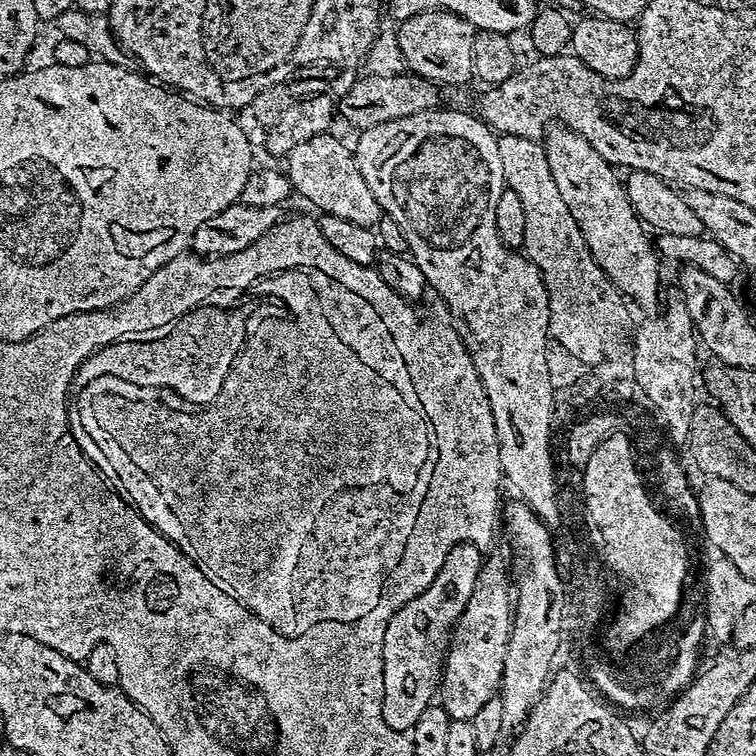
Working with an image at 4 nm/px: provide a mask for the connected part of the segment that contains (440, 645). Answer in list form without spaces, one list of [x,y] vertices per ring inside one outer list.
[[[462,542],[446,554],[446,562],[442,562],[442,570],[418,594],[418,598],[410,598],[394,618],[386,626],[386,638],[382,642],[382,670],[384,671],[384,693],[382,694],[382,718],[386,718],[386,726],[396,732],[407,733],[418,722],[418,717],[426,706],[437,699],[440,678],[444,671],[444,658],[448,655],[448,638],[453,626],[458,622],[462,610],[466,610],[466,602],[470,602],[470,594],[474,594],[474,582],[478,580],[482,563],[482,550],[470,542]]]

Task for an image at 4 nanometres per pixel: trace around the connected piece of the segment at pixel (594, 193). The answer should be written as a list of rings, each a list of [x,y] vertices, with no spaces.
[[[563,126],[553,127],[547,133],[543,146],[554,183],[579,230],[582,230],[582,237],[594,261],[633,305],[636,303],[640,308],[650,308],[646,310],[655,309],[662,300],[659,268],[662,260],[654,244],[652,248],[648,241],[646,225],[636,216],[634,206],[630,206],[621,173],[608,164],[606,158],[590,146],[590,142],[586,142],[581,132],[572,132]]]

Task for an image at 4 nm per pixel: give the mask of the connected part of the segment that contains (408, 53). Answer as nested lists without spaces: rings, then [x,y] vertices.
[[[443,10],[420,12],[408,20],[399,21],[395,31],[409,73],[431,80],[440,86],[464,84],[468,79],[473,79],[472,47],[478,30],[468,20]]]

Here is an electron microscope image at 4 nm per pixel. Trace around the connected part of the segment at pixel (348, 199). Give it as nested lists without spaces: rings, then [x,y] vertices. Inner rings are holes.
[[[325,134],[318,138],[310,138],[310,142],[302,142],[302,146],[298,146],[287,156],[286,171],[292,183],[292,191],[297,197],[301,196],[302,199],[309,200],[317,208],[317,213],[347,218],[350,222],[358,222],[358,226],[375,229],[382,215],[378,198],[374,198],[370,186],[366,184],[366,178],[362,176],[362,170],[358,168],[353,149],[349,145],[347,148],[338,137],[332,135]]]

